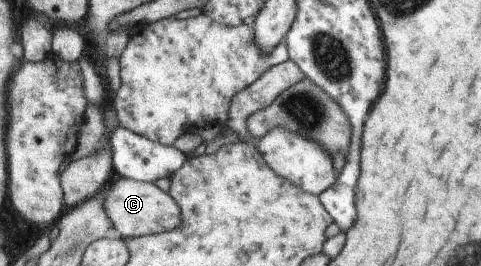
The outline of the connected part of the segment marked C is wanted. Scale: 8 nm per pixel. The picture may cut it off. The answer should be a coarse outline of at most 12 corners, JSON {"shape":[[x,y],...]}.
{"shape":[[115,177],[106,211],[122,236],[181,226],[181,206],[155,184]]}

